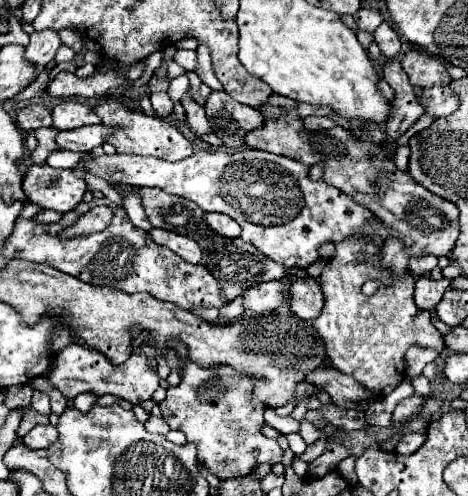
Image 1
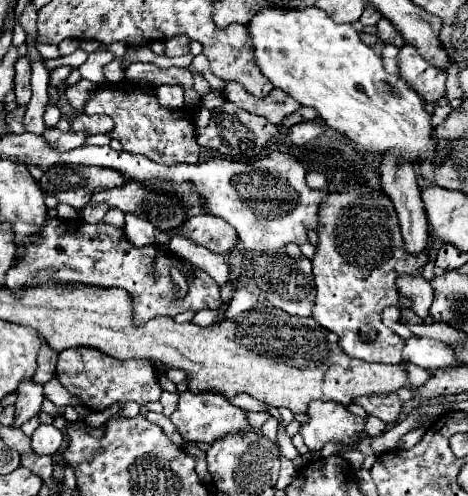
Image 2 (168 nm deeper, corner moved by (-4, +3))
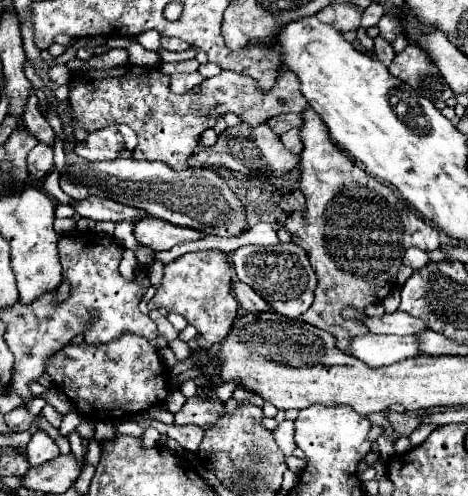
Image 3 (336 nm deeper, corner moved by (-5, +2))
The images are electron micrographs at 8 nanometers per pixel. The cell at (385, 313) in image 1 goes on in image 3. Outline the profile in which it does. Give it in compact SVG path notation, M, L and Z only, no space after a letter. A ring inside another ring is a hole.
M306 106L306 110L300 116L304 120L300 128L304 150L300 154L298 188L302 190L306 198L306 210L290 214L284 228L286 232L290 232L290 236L294 236L294 242L308 252L310 262L318 274L314 304L300 318L316 328L330 332L336 338L336 346L342 352L346 352L350 338L354 338L354 334L364 334L368 330L360 322L346 322L340 314L342 308L354 306L364 312L368 304L382 302L396 284L396 272L402 266L404 252L412 246L426 252L436 250L440 246L440 238L438 238L438 230L434 230L422 218L418 218L412 210L408 210L408 206L390 186L382 184L378 178L364 172L356 162L344 156L344 152L336 144L332 144L328 136L328 126L310 106Z

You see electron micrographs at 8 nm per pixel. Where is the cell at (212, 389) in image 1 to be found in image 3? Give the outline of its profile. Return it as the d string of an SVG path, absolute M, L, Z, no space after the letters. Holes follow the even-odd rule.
M194 396L188 398L180 412L176 413L176 424L194 424L206 431L216 424L222 414L224 407L220 401L212 398L204 400L200 396Z

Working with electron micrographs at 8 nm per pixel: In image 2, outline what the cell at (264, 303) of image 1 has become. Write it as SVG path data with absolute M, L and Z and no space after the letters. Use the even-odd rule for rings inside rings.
M237 289L231 303L225 307L223 317L237 317L243 311L249 311L257 305L257 293L249 291L249 289Z

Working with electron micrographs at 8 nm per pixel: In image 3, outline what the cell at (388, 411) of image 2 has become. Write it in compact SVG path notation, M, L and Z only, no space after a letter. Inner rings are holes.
M392 412L388 420L398 436L410 436L424 422L422 416L408 416L408 414L396 414L396 412Z

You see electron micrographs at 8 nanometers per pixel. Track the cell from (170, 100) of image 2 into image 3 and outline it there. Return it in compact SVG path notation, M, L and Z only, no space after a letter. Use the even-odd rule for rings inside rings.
M190 72L190 74L172 74L172 82L170 82L170 90L176 94L188 92L192 88L196 88L198 84L204 82L204 76L200 72Z

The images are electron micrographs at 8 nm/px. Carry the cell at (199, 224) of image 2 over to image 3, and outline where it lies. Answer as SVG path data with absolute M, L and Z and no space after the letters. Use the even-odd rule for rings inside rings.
M150 216L134 220L134 236L138 244L152 248L154 252L160 250L170 250L176 244L190 242L190 240L200 240L202 232L190 230L190 228L180 228L170 222L162 222Z

